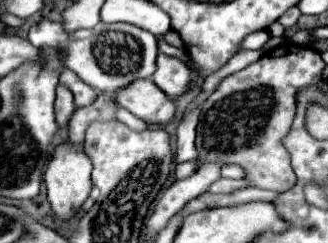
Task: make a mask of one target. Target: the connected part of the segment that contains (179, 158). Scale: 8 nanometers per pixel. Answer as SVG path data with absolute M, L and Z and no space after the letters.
M198 110L182 118L178 124L178 142L176 142L176 164L188 162L196 158L196 148L194 148L194 128L198 124Z

